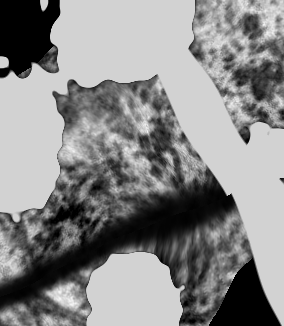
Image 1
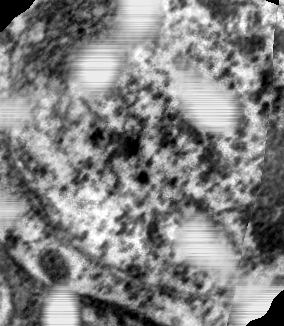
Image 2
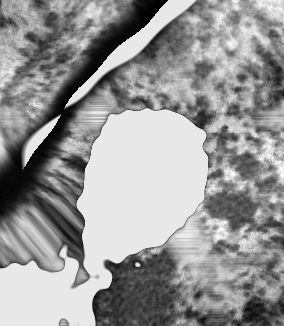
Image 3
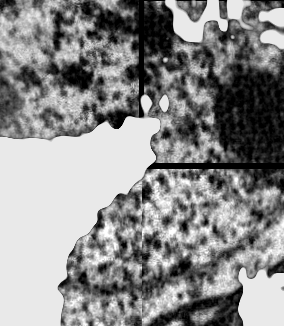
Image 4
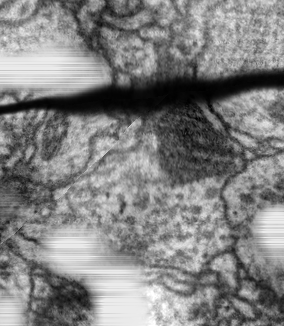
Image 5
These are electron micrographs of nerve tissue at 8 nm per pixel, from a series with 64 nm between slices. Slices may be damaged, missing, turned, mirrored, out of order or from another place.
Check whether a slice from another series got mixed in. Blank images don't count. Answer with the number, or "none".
5

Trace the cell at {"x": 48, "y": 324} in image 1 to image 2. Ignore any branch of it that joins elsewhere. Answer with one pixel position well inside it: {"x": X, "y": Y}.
{"x": 93, "y": 317}

